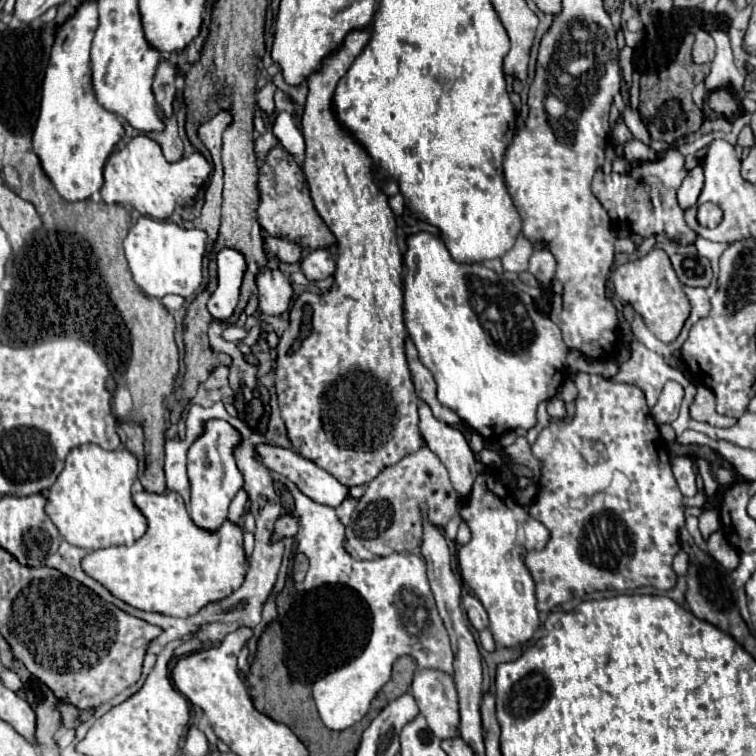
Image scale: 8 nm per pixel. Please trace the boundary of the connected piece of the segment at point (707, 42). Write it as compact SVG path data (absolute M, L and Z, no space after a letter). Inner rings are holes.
M700 29L695 33L695 42L692 48L692 59L695 63L709 63L715 57L715 41L711 34Z

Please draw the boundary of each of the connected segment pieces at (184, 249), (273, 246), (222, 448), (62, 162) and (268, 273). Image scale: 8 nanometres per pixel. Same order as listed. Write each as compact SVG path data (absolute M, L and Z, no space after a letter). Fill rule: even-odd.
M139 217L139 221L129 229L129 235L125 239L125 257L129 263L129 269L133 273L133 281L139 285L139 289L145 295L163 299L165 295L181 295L181 297L191 297L201 286L201 269L203 269L203 255L205 255L205 243L207 243L207 233L201 229L183 229L177 227L171 221L157 221L151 217Z
M265 235L265 247L271 253L275 253L283 263L297 263L301 259L301 247L287 239L277 239L271 235Z
M213 419L205 425L205 433L189 449L187 455L187 471L191 481L189 515L199 529L217 531L227 519L229 503L243 487L243 475L239 473L233 457L233 449L235 445L239 445L239 439L241 435L227 421Z
M85 1L59 29L45 71L41 111L33 133L33 151L65 201L85 201L101 189L103 165L125 135L117 115L97 103L91 85L89 51L97 21L97 1Z
M265 269L257 275L259 309L265 315L281 315L289 309L293 289L279 269Z

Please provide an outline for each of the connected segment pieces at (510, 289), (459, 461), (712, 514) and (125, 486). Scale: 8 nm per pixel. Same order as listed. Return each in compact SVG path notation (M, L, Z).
M411 235L403 261L406 266L403 277L405 327L417 347L421 363L435 377L439 403L455 411L485 439L499 439L517 427L525 431L535 427L537 405L549 401L565 381L565 359L569 349L561 339L559 327L535 309L527 293L517 291L507 279L503 279L501 285L495 271L479 263L465 265L453 261L443 241L435 235Z
M425 403L419 405L419 429L421 429L421 435L423 435L425 443L427 443L427 447L429 447L429 449L441 459L441 463L447 467L451 485L453 485L453 489L457 491L459 501L465 501L465 499L469 497L471 487L473 487L473 481L475 481L475 477L477 477L477 473L479 473L475 455L473 455L473 451L471 451L471 447L469 447L465 435L463 435L459 429L453 429L451 425L437 421L437 419L431 415L431 409L429 409Z
M705 509L703 515L699 517L699 529L703 539L709 539L711 533L721 529L721 521L719 521L719 513L715 509Z
M81 445L69 451L63 471L49 487L45 513L63 539L93 551L111 545L131 545L147 531L147 519L135 507L131 487L137 479L137 459L127 449L105 451L99 445Z

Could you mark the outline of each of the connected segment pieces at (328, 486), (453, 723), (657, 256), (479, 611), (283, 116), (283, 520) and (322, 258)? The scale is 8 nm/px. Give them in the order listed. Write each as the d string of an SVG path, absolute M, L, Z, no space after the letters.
M257 445L257 459L275 473L293 481L299 491L313 501L329 507L339 507L349 497L349 487L339 483L333 475L317 467L313 461L301 457L293 449Z
M425 669L417 671L411 693L437 739L455 739L459 735L459 703L453 677Z
M653 249L641 259L619 265L613 273L613 285L615 285L615 293L643 317L645 325L661 341L671 343L677 339L691 307L683 293L683 285L679 283L673 267L671 267L671 261L663 249Z
M465 595L463 597L463 607L467 611L467 617L471 621L471 625L477 629L477 631L483 631L487 625L489 625L489 619L487 619L487 611L483 609L481 601L473 595Z
M279 113L277 119L275 119L275 125L273 125L273 133L275 137L279 139L279 143L291 153L294 160L299 166L304 161L305 153L305 141L303 140L303 135L301 131L295 127L293 123L293 117L289 113Z
M285 513L275 521L273 529L273 539L283 539L283 537L295 537L299 531L299 517L295 513Z
M315 249L305 259L301 259L301 271L309 281L327 279L335 273L335 261L327 249Z

